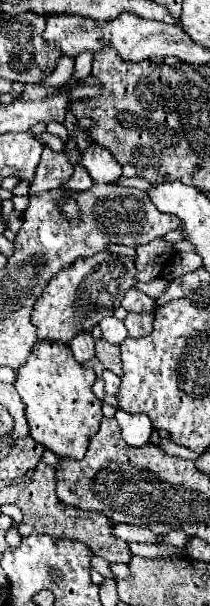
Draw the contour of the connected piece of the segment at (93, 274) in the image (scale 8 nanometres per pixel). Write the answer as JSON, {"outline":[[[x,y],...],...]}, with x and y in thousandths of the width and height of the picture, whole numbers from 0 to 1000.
{"outline":[[[467,417],[419,427],[371,427],[343,441],[286,447],[238,460],[143,520],[143,530],[162,530],[171,540],[171,559],[324,569],[352,553],[390,546],[429,550],[495,523],[571,507],[581,487],[648,467],[638,450],[638,431],[543,417]]]}

